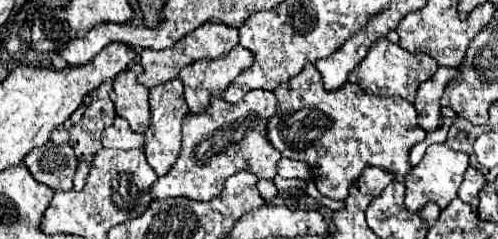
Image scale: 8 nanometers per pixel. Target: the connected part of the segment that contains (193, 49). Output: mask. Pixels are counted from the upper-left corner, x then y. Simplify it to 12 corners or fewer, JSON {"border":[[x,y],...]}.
{"border":[[205,23],[173,47],[141,51],[141,85],[155,87],[239,43],[237,29]]}

